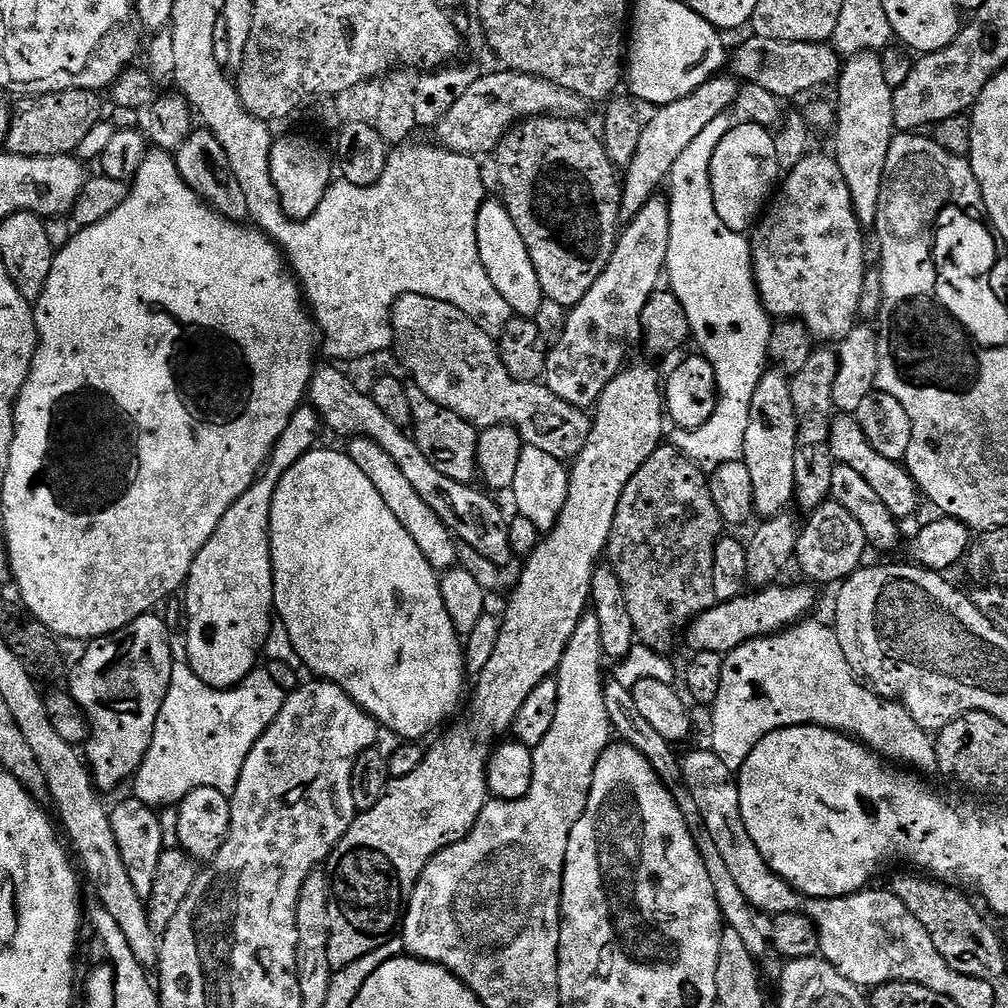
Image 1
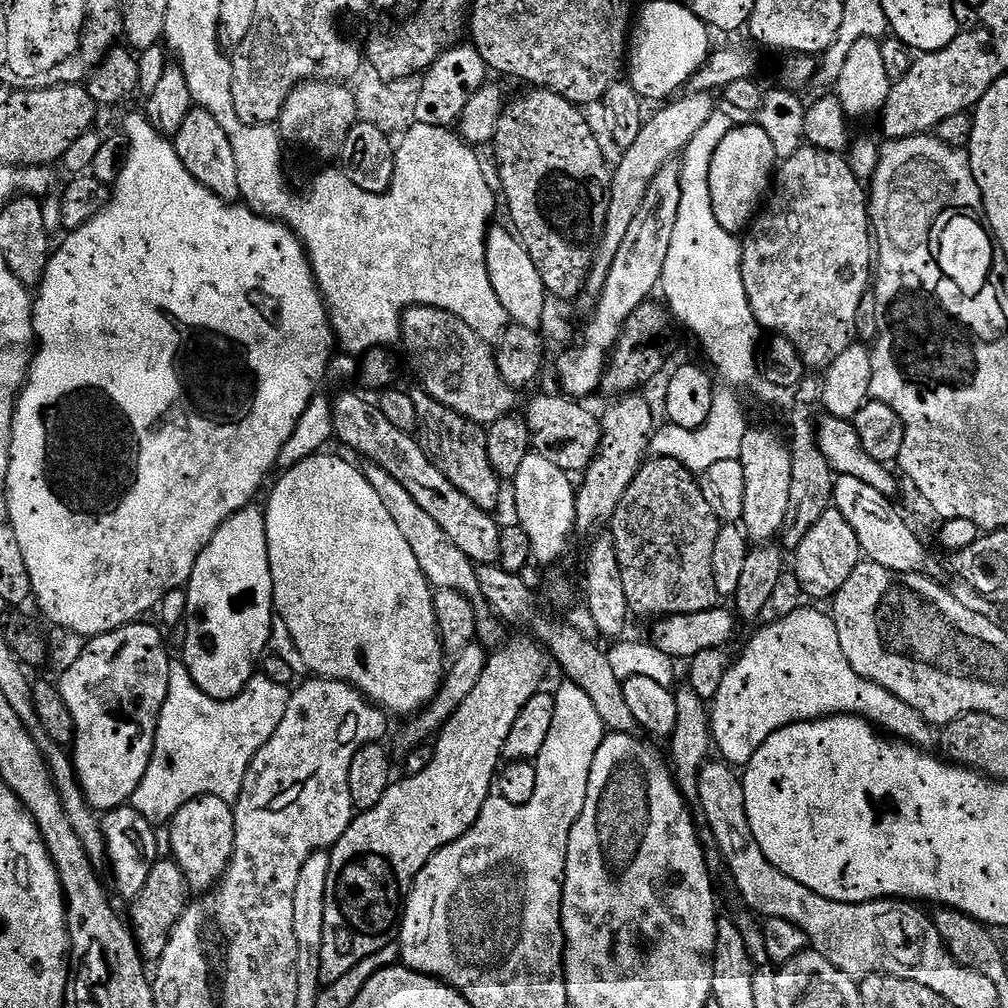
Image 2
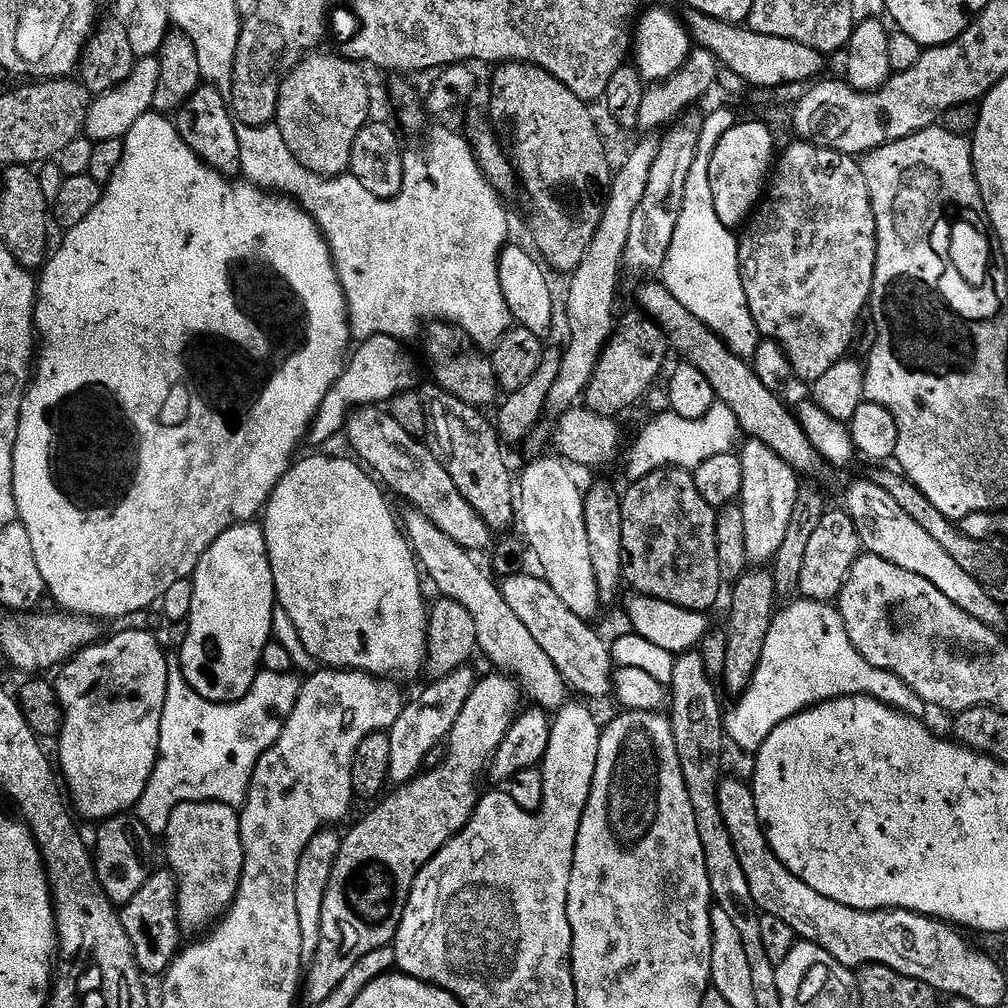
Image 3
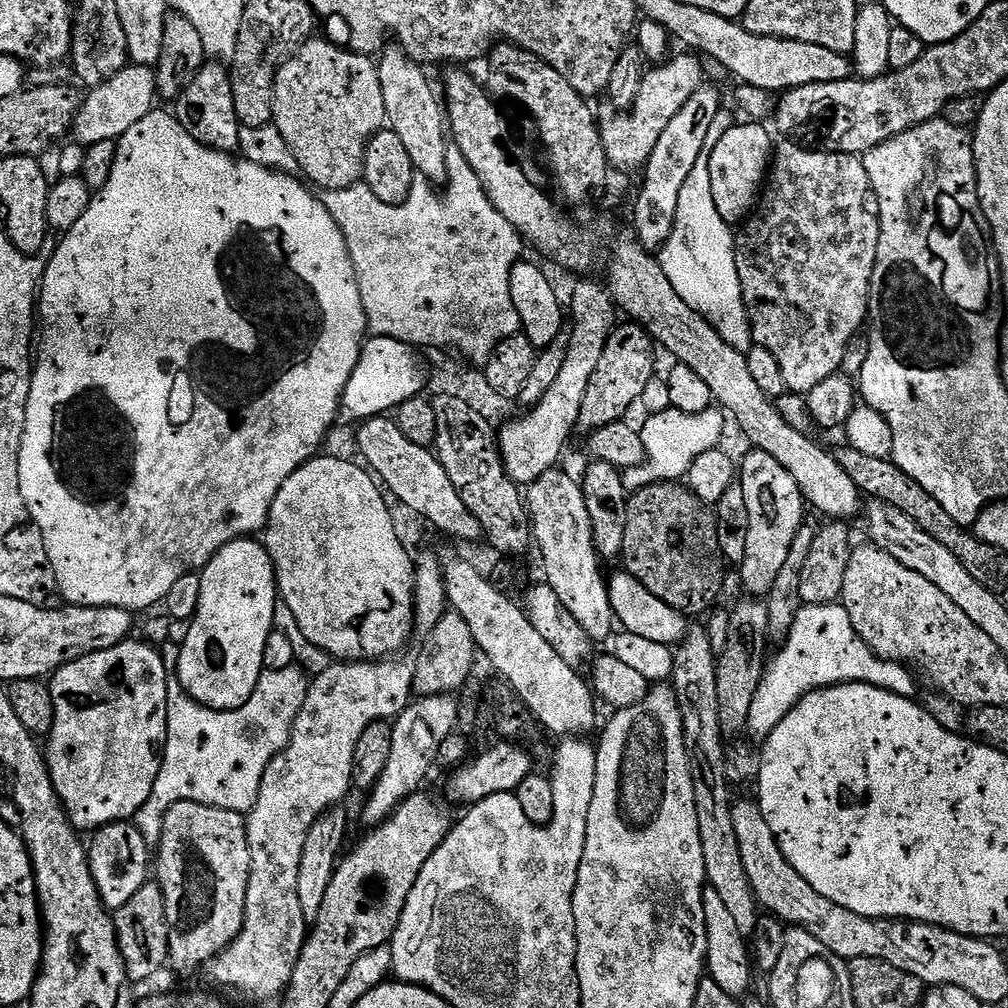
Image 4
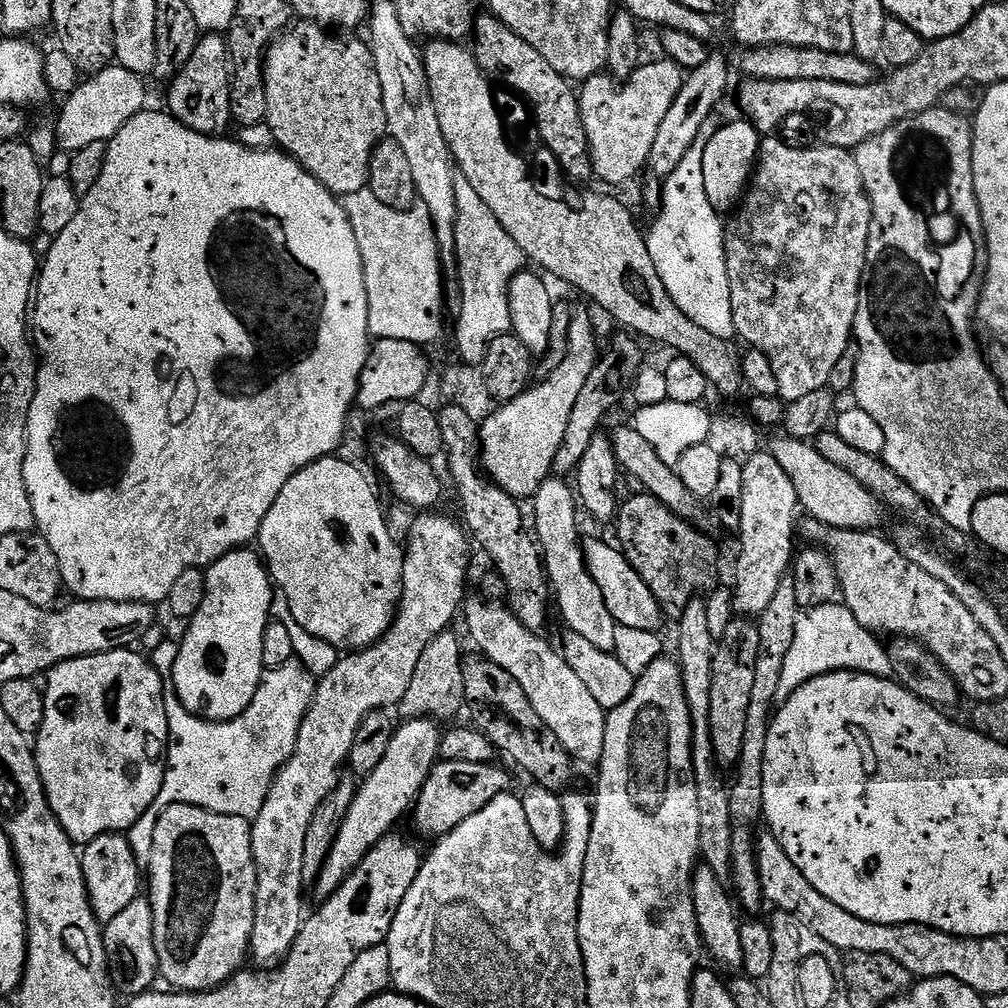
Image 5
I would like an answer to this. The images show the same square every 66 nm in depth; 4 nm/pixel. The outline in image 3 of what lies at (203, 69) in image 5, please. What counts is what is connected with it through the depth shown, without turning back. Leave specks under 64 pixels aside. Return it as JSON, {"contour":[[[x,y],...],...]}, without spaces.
{"contour":[[[202,86],[184,103],[184,107],[175,113],[174,123],[182,142],[190,146],[190,150],[201,162],[210,165],[215,172],[220,172],[229,178],[241,175],[237,123],[226,101],[225,93],[221,89]]]}

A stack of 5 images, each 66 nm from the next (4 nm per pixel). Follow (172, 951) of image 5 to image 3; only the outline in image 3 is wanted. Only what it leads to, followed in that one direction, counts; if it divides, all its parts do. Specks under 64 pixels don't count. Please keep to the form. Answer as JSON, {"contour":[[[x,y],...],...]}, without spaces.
{"contour":[[[211,800],[178,804],[170,814],[162,843],[168,847],[169,865],[167,864],[167,867],[176,880],[176,910],[180,927],[185,933],[203,933],[209,925],[219,921],[236,900],[236,891],[244,869],[244,847],[240,837],[239,811],[228,804],[213,804]]]}

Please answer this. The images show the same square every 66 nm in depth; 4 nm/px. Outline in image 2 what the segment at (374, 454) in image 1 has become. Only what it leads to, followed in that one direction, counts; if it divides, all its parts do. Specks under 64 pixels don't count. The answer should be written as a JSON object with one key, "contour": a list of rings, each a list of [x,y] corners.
{"contour":[[[368,462],[363,465],[362,471],[370,486],[374,486],[378,498],[382,498],[382,506],[390,510],[390,518],[394,518],[399,532],[406,537],[406,542],[410,542],[410,550],[414,550],[414,558],[418,558],[418,566],[422,566],[422,574],[426,574],[429,584],[436,590],[458,590],[468,597],[476,608],[476,634],[479,643],[488,650],[501,647],[506,640],[506,628],[480,595],[476,577],[477,565],[473,564],[470,558],[466,558],[466,554],[462,554],[462,550],[458,550],[458,546],[454,546],[450,538],[446,538],[442,526],[438,526],[438,522],[434,522],[434,518],[430,518],[430,514],[426,514],[426,510],[422,510],[422,506],[418,506],[414,498],[410,498],[409,492],[395,478],[390,478],[386,470],[382,470],[382,466]]]}

